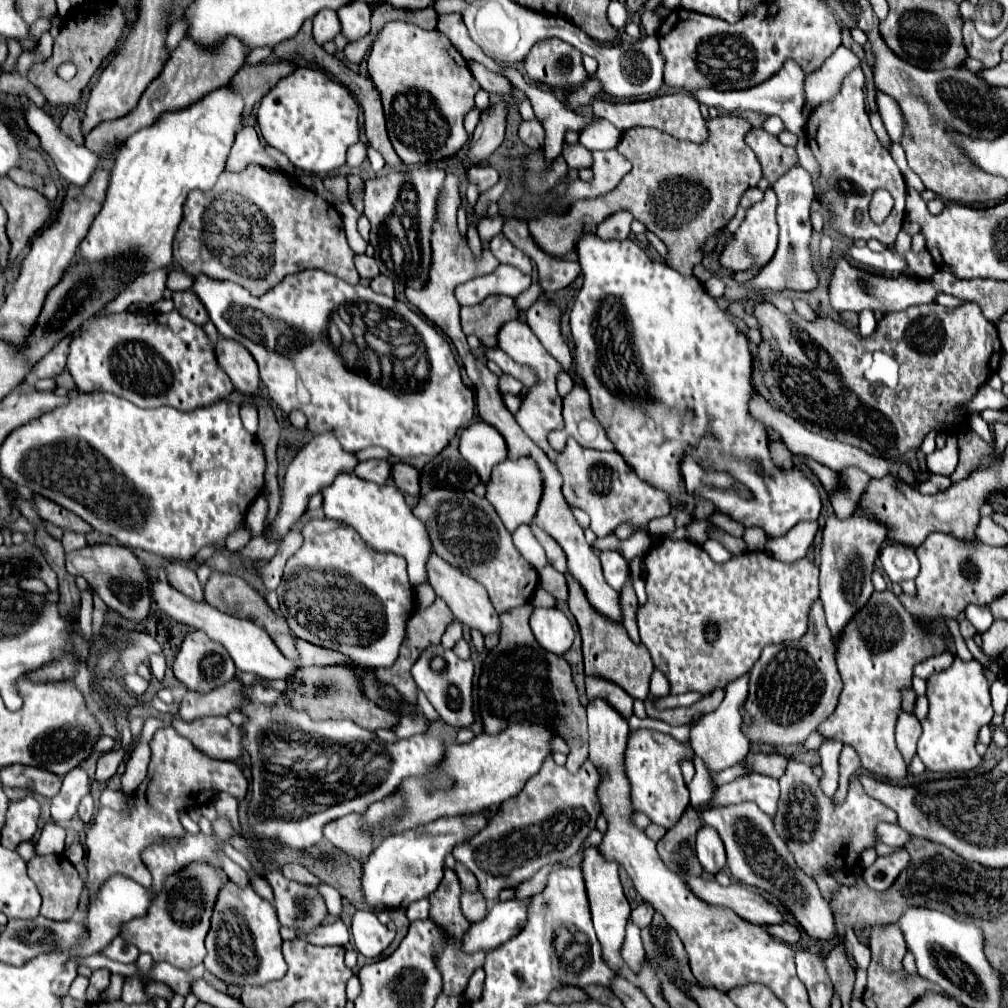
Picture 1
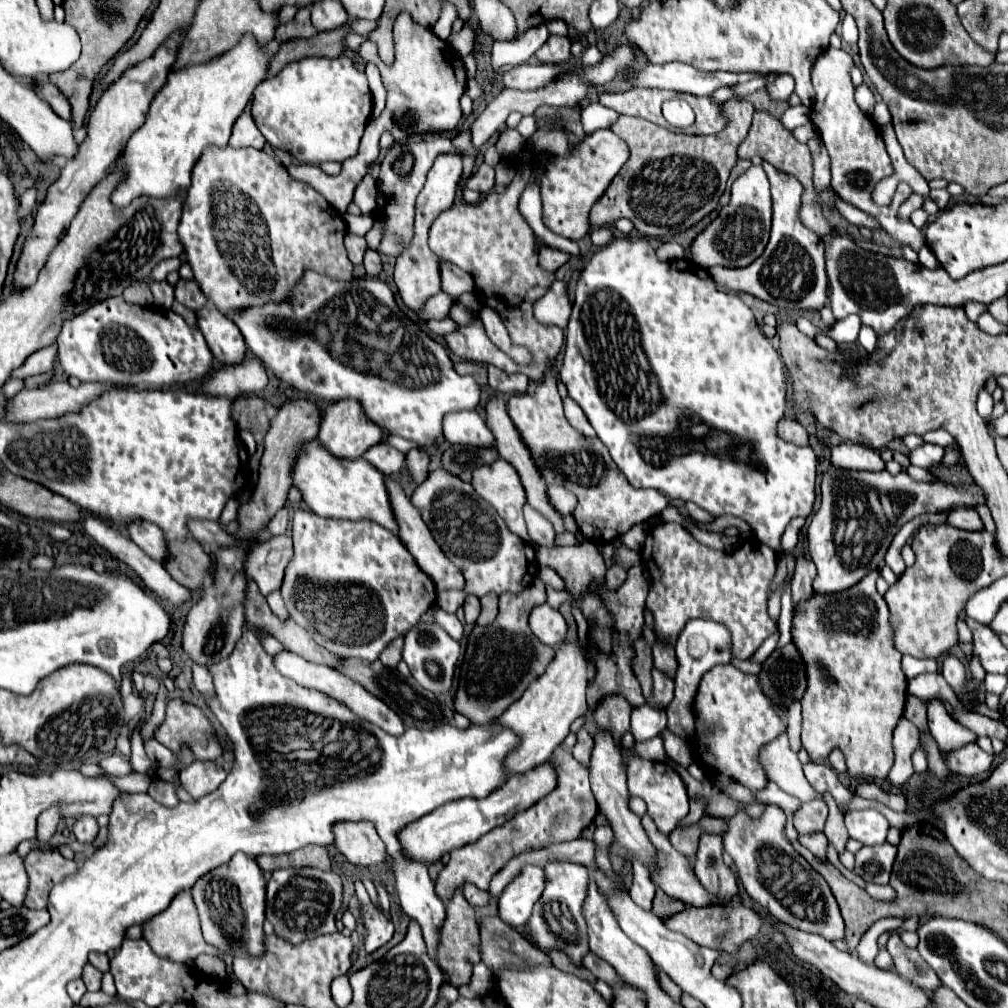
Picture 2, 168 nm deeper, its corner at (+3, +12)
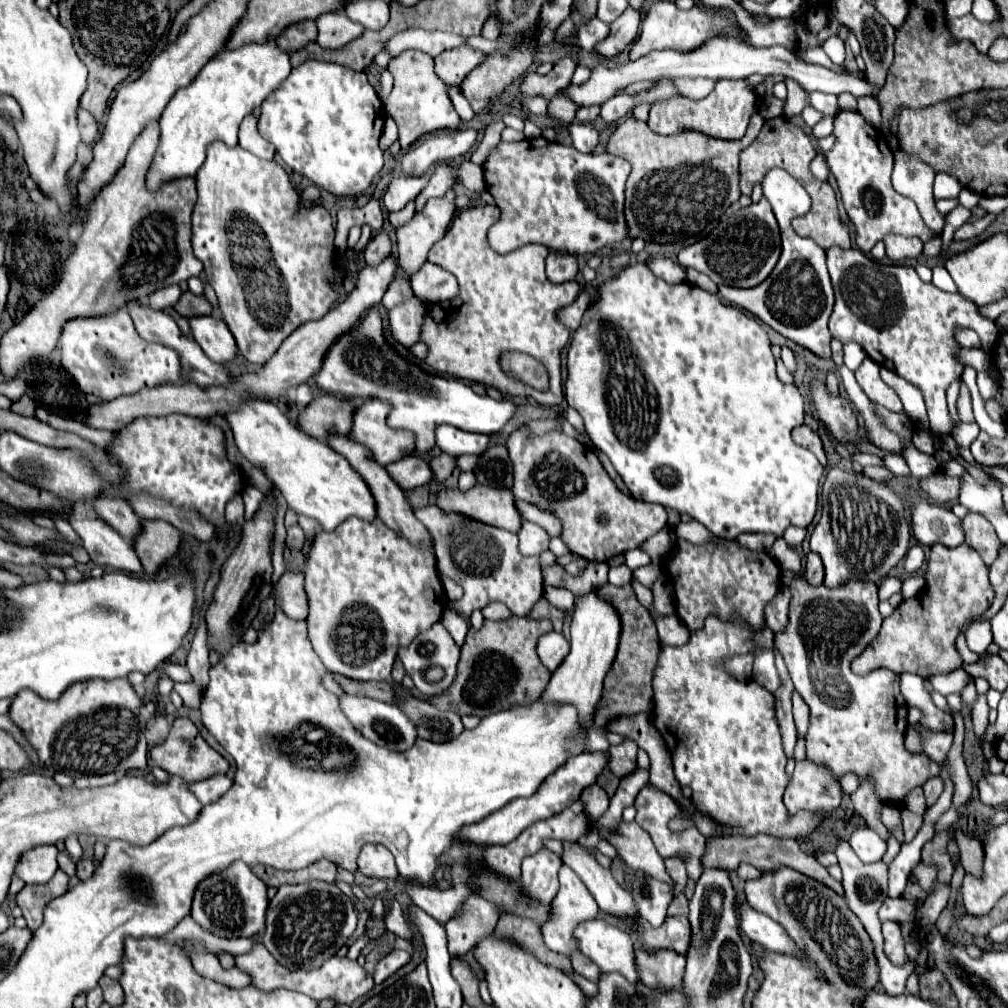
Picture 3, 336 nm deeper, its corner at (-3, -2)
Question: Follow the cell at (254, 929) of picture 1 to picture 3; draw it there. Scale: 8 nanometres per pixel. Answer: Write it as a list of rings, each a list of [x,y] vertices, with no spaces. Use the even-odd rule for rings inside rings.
[[[237,860],[227,870],[211,874],[199,884],[193,896],[191,916],[201,928],[219,938],[241,938],[241,936],[253,938],[265,928],[267,906],[269,906],[267,886],[251,872],[247,864]]]

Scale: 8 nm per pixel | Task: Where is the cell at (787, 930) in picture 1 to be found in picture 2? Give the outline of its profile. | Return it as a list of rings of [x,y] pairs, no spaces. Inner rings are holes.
[[[687,906],[685,910],[677,912],[677,914],[671,914],[671,916],[665,916],[665,922],[663,922],[669,930],[673,932],[679,932],[683,936],[687,936],[689,940],[693,940],[695,944],[699,946],[709,946],[709,948],[719,948],[723,952],[729,952],[729,954],[735,954],[735,950],[755,938],[755,934],[759,932],[759,926],[761,926],[761,918],[759,914],[755,914],[753,910],[745,908],[745,906],[735,906],[735,908],[717,908],[717,906]],[[719,934],[723,934],[725,938],[719,940]]]

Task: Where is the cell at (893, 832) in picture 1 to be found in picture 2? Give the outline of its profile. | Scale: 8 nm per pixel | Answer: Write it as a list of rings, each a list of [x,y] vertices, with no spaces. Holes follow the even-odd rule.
[[[855,810],[845,814],[845,826],[853,840],[859,840],[865,846],[875,846],[885,842],[889,822],[877,810]]]

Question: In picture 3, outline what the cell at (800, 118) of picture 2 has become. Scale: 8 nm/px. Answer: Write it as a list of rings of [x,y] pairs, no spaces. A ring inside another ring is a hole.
[[[827,116],[827,118],[823,118],[821,122],[817,122],[817,124],[813,126],[813,136],[815,136],[815,138],[829,136],[829,134],[831,134],[831,130],[833,130],[833,118],[831,118],[831,116]]]

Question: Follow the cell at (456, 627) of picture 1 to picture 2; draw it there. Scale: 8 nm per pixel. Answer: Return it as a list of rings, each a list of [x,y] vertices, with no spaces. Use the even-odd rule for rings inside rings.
[[[435,470],[423,484],[415,488],[411,502],[421,512],[423,522],[431,530],[445,556],[457,566],[457,570],[461,570],[465,578],[463,590],[437,593],[437,604],[445,612],[455,613],[469,594],[481,598],[489,592],[519,594],[523,590],[523,578],[529,572],[525,542],[505,526],[497,510],[493,510],[493,506],[489,506],[471,484],[445,470]]]

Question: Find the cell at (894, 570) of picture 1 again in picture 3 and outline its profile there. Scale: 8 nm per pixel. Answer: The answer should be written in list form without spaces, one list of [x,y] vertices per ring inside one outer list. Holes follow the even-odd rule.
[[[911,574],[909,578],[905,578],[903,580],[903,598],[911,598],[911,596],[915,596],[915,594],[919,594],[921,590],[925,588],[925,580],[923,580],[923,576],[919,576],[919,574]]]

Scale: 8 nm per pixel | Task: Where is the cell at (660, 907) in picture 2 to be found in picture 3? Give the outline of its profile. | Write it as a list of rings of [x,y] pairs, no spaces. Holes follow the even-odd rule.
[[[677,894],[673,898],[673,902],[669,904],[669,910],[667,910],[667,916],[681,916],[681,914],[689,914],[689,908],[687,908],[687,898],[685,894]]]

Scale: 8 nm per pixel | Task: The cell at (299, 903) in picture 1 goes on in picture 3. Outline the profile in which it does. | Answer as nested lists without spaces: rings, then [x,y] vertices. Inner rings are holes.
[[[311,880],[305,884],[281,886],[269,902],[267,928],[263,934],[265,948],[279,964],[289,970],[315,970],[347,942],[357,926],[357,914],[351,900],[337,888],[337,884]]]

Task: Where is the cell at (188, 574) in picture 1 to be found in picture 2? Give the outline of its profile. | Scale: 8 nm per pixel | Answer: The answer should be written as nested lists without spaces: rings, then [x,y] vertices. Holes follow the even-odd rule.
[[[135,520],[127,524],[127,534],[129,538],[141,548],[145,550],[153,560],[163,562],[163,556],[167,554],[167,546],[165,546],[165,534],[151,522],[145,520]]]

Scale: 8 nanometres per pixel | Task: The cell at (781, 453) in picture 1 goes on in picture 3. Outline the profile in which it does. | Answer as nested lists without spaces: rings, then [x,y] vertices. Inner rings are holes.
[[[803,424],[803,426],[797,426],[797,428],[793,430],[793,440],[795,440],[795,444],[799,444],[799,446],[811,450],[823,466],[827,464],[827,458],[825,458],[823,446],[821,446],[821,438],[819,438],[809,426],[805,426],[805,424]]]

